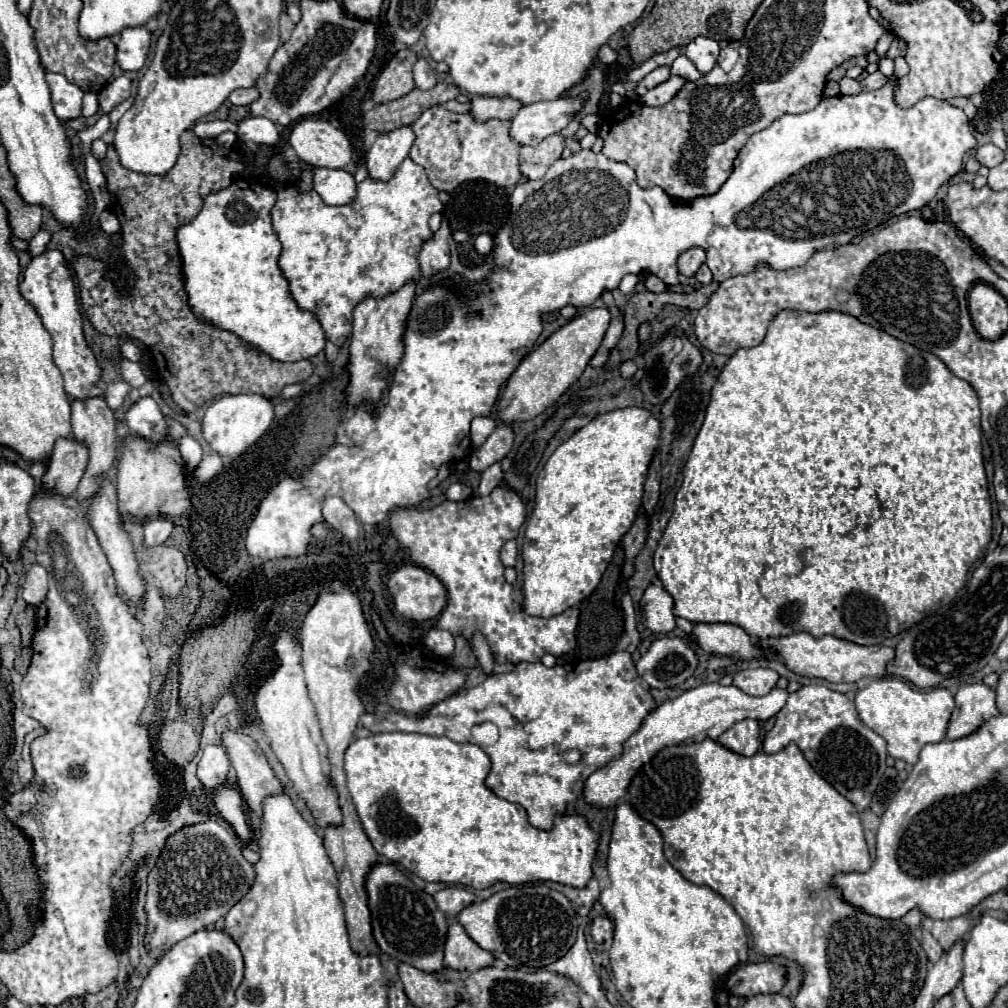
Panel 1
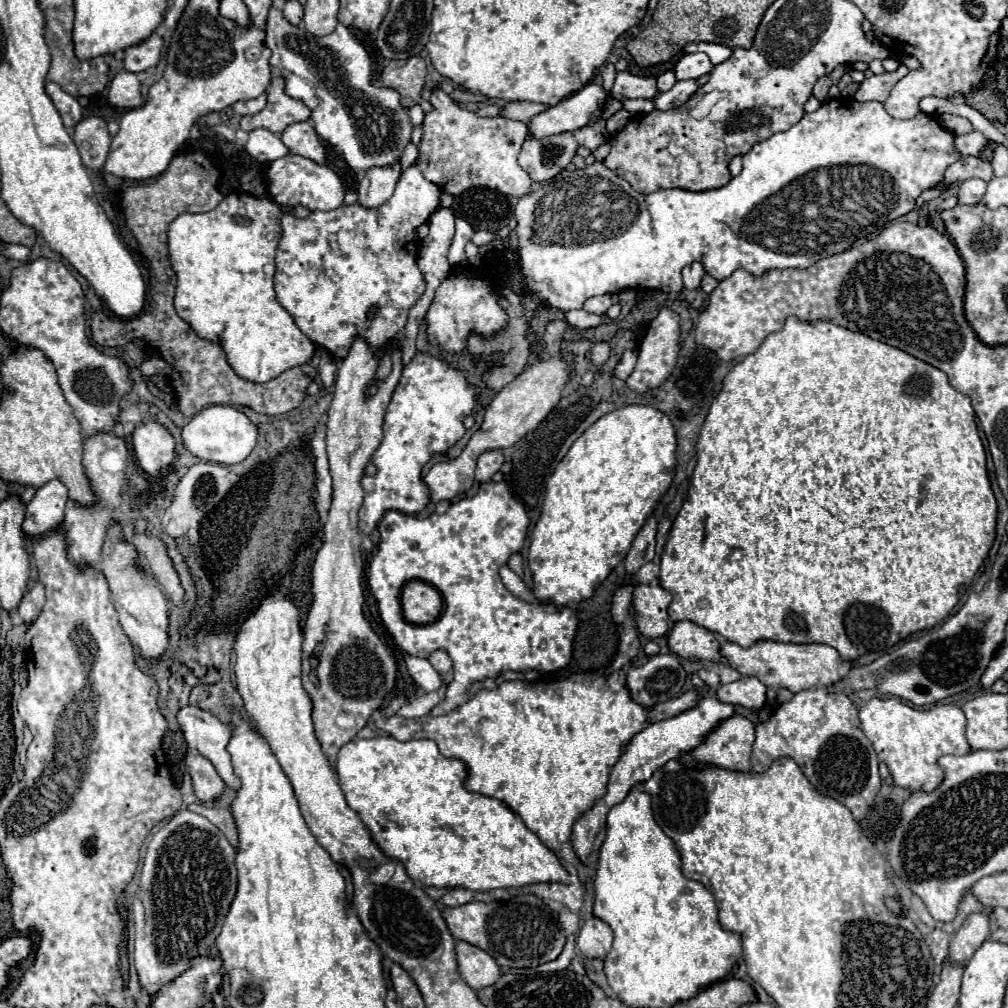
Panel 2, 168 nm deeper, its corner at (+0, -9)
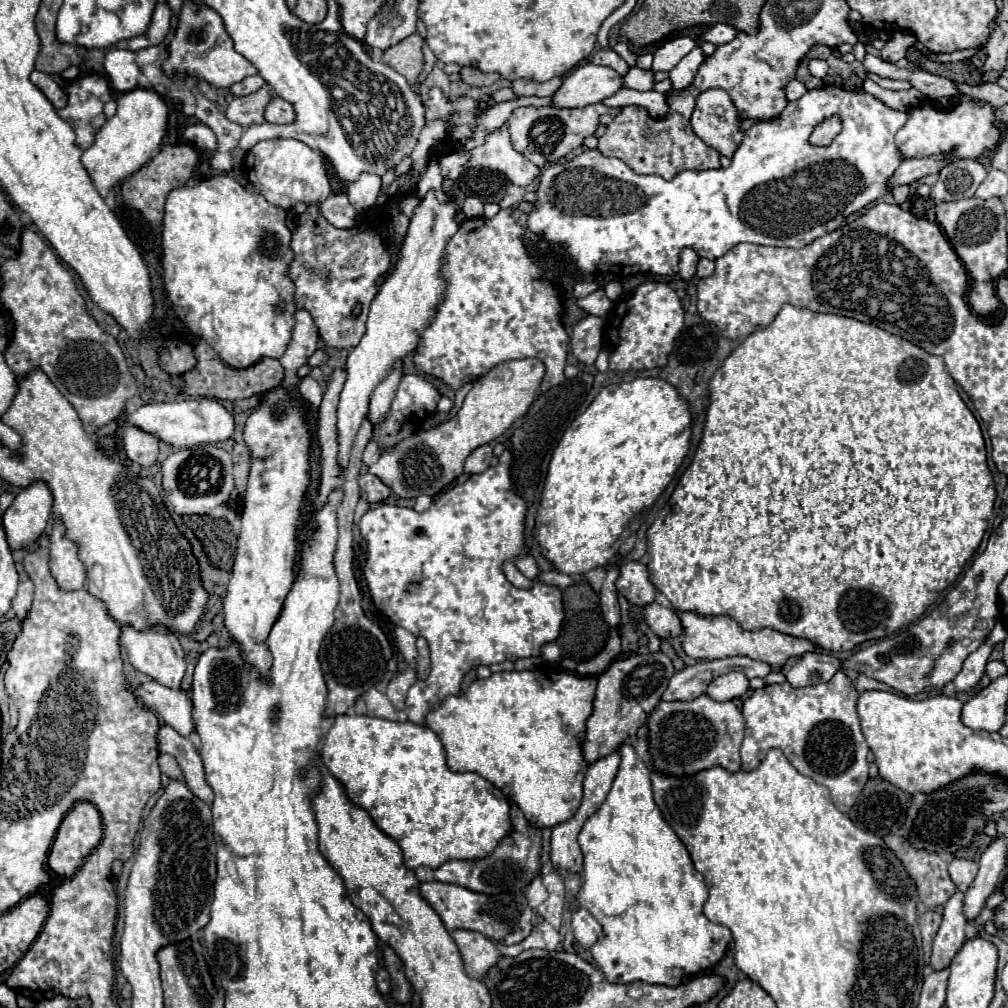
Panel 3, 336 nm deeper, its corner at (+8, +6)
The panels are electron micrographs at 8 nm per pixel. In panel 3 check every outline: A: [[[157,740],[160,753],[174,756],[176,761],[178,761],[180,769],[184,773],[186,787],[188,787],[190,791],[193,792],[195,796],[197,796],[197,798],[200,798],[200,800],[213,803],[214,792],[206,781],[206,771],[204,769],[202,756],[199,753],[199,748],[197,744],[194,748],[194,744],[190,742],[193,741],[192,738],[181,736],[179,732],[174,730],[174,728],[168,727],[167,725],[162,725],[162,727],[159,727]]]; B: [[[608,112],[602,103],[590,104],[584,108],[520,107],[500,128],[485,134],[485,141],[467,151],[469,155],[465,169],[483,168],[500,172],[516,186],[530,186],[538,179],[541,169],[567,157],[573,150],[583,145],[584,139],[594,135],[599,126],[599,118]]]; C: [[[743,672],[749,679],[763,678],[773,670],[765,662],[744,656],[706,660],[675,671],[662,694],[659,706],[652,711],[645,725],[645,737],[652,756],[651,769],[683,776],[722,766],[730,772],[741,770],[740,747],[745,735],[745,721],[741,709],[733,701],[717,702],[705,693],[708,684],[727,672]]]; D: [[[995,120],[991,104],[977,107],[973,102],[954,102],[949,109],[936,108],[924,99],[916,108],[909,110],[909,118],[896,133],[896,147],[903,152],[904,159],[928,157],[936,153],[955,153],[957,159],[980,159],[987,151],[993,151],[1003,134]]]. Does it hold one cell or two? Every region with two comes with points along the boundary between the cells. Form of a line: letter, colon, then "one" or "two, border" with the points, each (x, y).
A: one
B: two, border (508, 121), (511, 145), (541, 168)
C: two, border (705, 693), (688, 700), (661, 701)
D: one

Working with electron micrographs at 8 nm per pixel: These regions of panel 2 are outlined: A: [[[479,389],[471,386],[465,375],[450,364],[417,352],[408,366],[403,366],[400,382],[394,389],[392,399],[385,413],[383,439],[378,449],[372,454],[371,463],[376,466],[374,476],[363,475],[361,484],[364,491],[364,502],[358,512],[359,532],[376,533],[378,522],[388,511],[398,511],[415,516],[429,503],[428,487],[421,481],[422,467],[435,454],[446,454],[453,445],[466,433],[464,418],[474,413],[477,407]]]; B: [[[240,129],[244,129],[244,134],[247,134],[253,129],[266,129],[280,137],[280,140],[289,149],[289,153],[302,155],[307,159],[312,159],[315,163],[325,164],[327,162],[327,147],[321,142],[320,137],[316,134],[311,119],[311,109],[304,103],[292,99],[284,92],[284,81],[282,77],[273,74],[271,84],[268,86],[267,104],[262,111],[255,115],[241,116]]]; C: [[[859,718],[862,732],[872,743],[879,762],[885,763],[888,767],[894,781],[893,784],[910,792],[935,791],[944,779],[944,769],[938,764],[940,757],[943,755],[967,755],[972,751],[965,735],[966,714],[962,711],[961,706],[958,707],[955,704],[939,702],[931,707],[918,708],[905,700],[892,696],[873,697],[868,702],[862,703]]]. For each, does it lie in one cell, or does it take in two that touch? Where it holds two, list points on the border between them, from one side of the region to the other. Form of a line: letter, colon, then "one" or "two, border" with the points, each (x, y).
A: one
B: two, border (310, 119), (292, 122), (278, 135)
C: one

